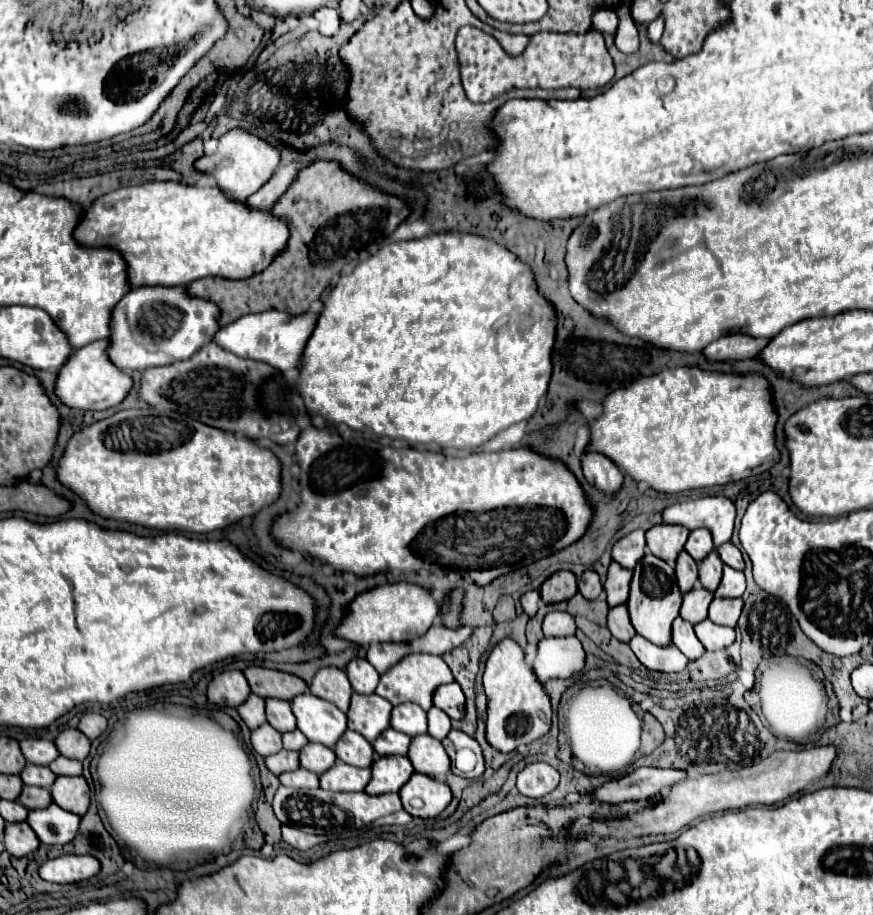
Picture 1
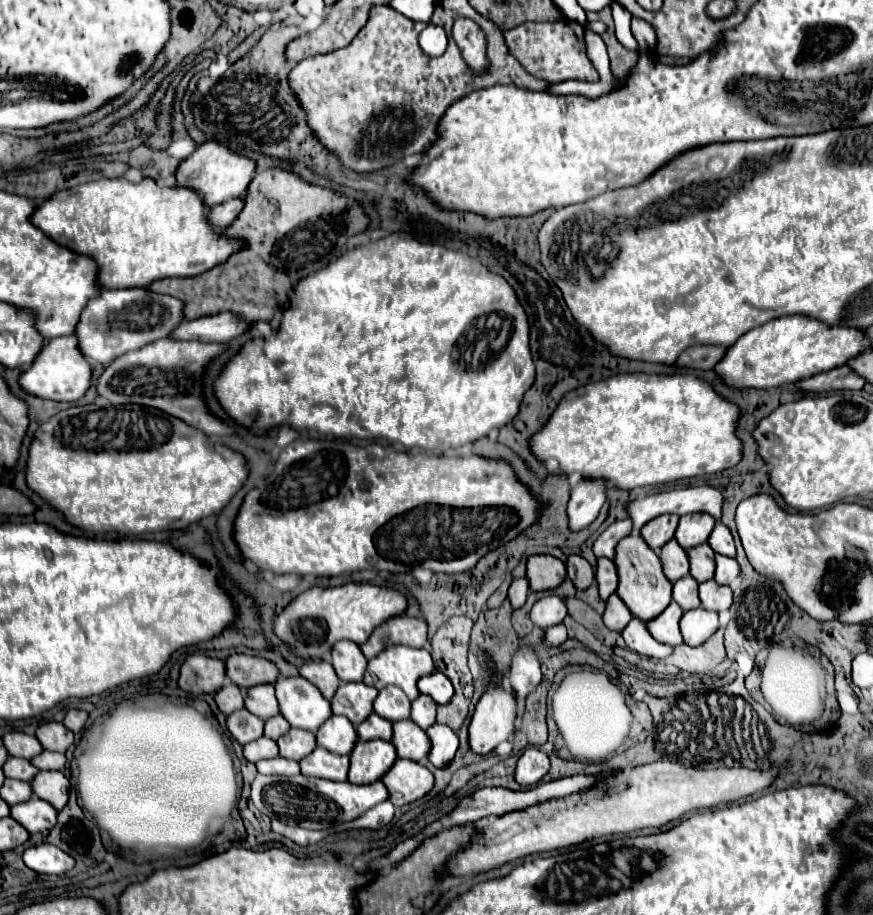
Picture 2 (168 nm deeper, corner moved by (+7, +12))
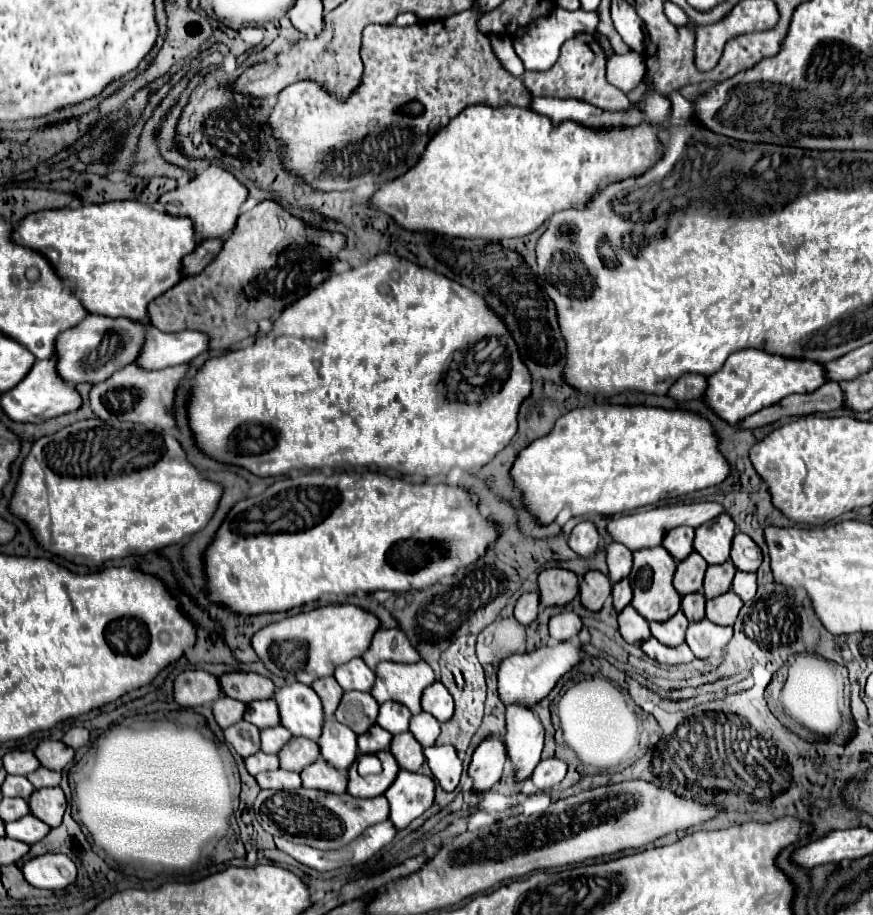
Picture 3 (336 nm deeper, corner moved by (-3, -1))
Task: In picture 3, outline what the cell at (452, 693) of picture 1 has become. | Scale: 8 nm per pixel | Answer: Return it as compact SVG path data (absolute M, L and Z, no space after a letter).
M434 683L422 693L422 711L434 715L440 723L448 721L454 713L454 701L442 683Z

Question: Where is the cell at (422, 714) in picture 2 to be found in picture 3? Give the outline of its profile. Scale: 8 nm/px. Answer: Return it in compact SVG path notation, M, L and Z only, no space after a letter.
M418 713L410 719L410 733L426 749L432 747L440 735L440 723L430 713Z

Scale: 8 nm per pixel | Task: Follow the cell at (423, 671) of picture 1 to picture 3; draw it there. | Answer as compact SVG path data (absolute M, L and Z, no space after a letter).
M426 661L418 663L378 663L376 683L372 687L372 697L382 705L386 701L396 701L406 705L414 715L420 713L422 691L434 683L434 671Z

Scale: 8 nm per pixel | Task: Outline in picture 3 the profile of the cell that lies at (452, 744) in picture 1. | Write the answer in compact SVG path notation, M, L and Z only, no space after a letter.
M452 745L442 747L428 747L424 751L428 765L438 779L440 787L444 791L454 791L458 787L460 775L462 775L462 761L456 755L456 749Z

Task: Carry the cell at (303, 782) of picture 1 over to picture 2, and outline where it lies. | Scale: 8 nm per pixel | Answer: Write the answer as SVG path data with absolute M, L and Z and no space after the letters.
M282 756L260 760L256 762L256 768L260 774L278 774L278 776L296 776L300 772L300 764L294 760L286 760Z

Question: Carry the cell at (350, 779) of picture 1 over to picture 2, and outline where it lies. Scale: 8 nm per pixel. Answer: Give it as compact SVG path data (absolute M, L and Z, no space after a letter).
M318 746L310 756L300 760L300 768L304 776L322 776L328 780L346 780L348 778L348 756L338 756Z

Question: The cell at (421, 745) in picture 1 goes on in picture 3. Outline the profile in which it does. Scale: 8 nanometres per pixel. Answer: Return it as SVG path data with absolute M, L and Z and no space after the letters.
M408 731L400 733L400 735L394 735L388 751L398 761L398 767L406 769L406 771L418 771L424 763L424 753L422 753L420 743Z

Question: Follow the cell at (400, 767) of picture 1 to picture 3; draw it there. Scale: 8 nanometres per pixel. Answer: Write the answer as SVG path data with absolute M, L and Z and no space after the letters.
M388 751L376 753L376 757L382 761L382 773L380 775L368 775L360 777L357 771L357 761L348 769L348 793L356 797L378 797L384 795L384 791L394 783L400 767L396 765L396 759Z

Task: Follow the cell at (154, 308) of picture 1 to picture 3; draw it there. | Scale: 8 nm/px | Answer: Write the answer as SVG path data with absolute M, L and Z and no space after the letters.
M88 315L80 325L66 329L56 341L56 373L70 385L76 383L100 383L108 379L116 369L132 363L144 343L142 323L130 319L112 319L102 315Z

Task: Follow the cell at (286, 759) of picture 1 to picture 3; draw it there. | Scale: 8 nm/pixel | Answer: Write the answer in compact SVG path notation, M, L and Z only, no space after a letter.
M258 751L252 757L246 757L244 763L246 763L246 771L250 775L258 775L262 771L274 771L274 769L278 769L278 757L276 755L268 755L264 751Z

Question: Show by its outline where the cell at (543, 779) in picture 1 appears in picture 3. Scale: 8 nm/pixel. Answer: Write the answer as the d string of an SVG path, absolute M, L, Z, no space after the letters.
M550 757L550 759L542 759L536 765L532 773L532 781L540 791L546 791L558 785L564 779L564 775L566 775L566 763L556 757Z

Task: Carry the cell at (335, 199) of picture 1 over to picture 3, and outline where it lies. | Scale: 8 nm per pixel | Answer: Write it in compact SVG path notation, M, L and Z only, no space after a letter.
M262 201L250 211L238 217L238 223L230 237L224 241L220 253L206 265L204 273L196 277L188 277L162 293L154 299L148 307L148 317L154 327L166 327L162 331L182 331L182 329L196 329L208 335L210 349L230 349L236 341L246 337L254 337L258 331L260 319L272 319L292 301L298 301L320 283L326 281L332 261L336 261L338 251L344 249L344 235L340 233L322 233L304 225L300 219L288 215L278 203Z

